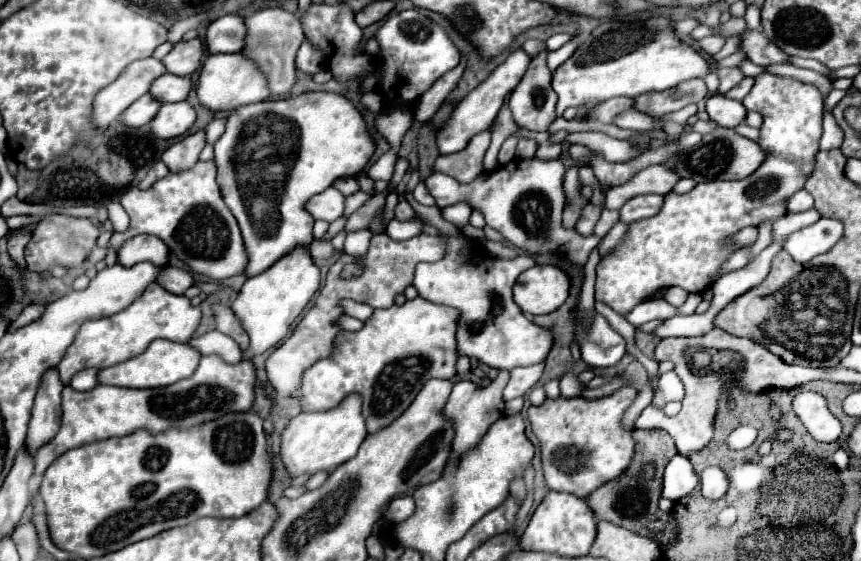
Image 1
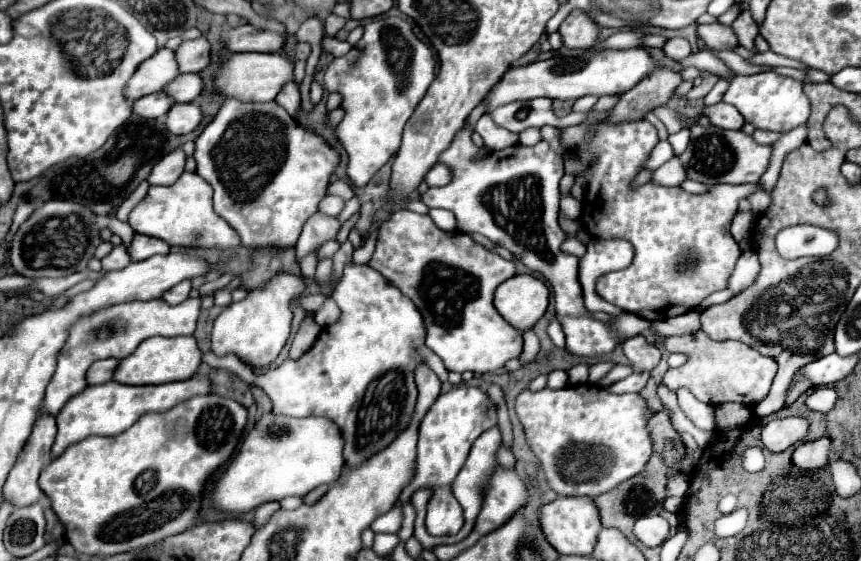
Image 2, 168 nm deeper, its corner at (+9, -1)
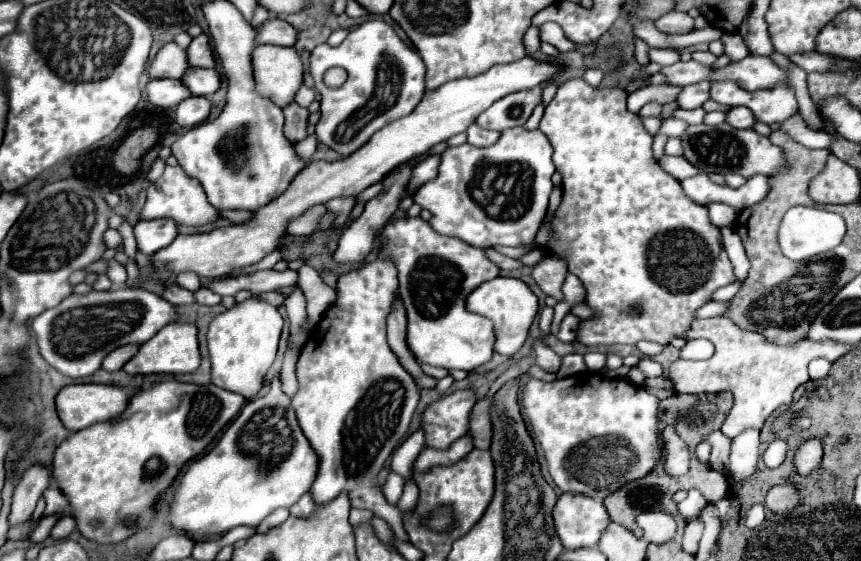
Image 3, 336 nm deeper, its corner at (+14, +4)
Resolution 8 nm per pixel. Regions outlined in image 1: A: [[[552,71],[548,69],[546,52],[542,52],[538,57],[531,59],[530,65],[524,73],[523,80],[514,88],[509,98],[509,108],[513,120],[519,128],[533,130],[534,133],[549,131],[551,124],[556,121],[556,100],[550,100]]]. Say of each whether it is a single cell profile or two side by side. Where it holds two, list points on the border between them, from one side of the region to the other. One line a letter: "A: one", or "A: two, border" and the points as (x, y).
A: one

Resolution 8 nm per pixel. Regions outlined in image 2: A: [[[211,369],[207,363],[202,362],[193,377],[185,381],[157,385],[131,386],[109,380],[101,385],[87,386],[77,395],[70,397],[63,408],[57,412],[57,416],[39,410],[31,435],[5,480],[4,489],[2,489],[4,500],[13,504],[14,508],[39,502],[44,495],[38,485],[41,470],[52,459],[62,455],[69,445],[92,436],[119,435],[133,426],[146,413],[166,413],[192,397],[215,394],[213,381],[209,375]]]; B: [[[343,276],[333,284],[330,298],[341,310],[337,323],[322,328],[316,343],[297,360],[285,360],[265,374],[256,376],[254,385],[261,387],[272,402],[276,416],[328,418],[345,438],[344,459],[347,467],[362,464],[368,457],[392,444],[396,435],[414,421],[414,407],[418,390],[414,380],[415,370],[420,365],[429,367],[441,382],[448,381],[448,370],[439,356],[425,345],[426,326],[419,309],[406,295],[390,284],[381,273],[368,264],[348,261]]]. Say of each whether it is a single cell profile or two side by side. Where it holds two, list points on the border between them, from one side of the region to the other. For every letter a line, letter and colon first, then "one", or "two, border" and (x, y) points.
A: two, border (56, 416), (57, 432), (49, 447), (49, 455), (52, 458)
B: one

